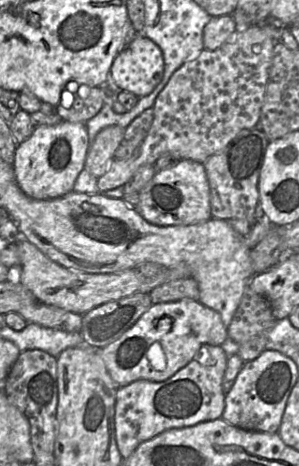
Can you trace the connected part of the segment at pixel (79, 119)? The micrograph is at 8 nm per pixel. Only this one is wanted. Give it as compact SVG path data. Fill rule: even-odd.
M81 84L76 93L73 94L72 104L70 106L62 106L59 103L55 107L55 113L66 122L86 123L98 114L107 95L108 92L105 88L91 88Z

